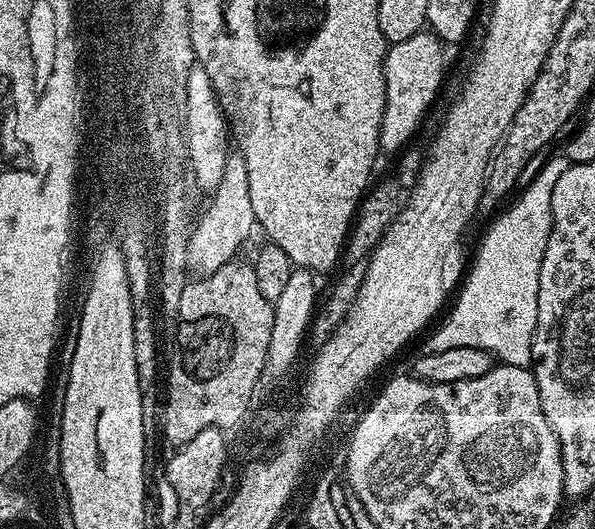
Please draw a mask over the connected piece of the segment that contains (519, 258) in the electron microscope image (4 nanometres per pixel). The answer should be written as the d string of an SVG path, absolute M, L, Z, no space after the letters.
M566 159L551 160L531 180L531 185L492 222L470 261L465 279L450 305L447 321L432 334L426 351L473 346L490 352L496 361L526 368L531 363L533 334L537 326L537 290L541 258L551 233L551 203L557 178L569 167Z

